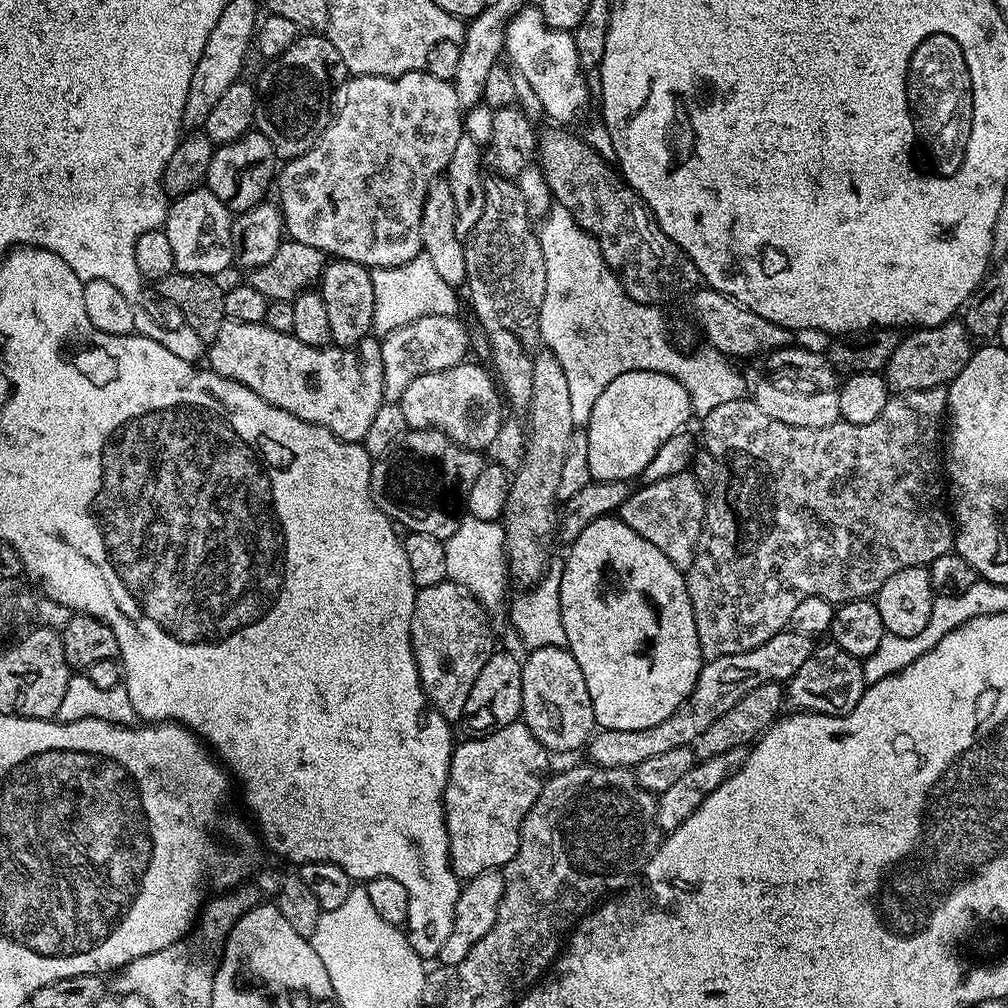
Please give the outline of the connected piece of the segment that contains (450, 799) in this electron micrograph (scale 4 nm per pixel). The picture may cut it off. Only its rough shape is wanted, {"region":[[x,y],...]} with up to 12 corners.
{"region":[[517,722],[452,750],[457,877],[503,869],[550,775]]}

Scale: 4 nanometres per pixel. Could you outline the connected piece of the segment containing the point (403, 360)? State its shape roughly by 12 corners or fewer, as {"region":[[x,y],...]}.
{"region":[[423,316],[379,341],[384,398],[461,363],[468,328]]}

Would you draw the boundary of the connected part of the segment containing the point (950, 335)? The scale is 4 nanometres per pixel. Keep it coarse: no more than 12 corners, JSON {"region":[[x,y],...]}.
{"region":[[956,318],[901,339],[893,393],[951,384],[974,351]]}

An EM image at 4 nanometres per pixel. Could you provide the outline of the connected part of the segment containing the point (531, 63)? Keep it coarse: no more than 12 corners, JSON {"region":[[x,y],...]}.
{"region":[[539,7],[508,21],[504,52],[549,121],[587,106],[573,33]]}

